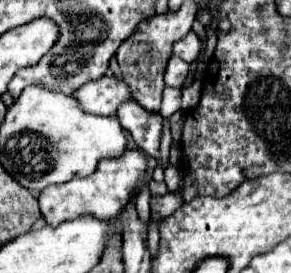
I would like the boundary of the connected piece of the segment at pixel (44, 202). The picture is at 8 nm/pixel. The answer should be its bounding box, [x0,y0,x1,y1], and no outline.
[39,149,149,225]

